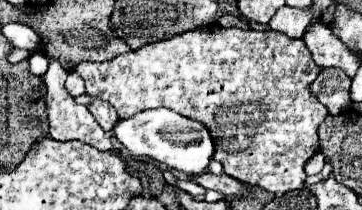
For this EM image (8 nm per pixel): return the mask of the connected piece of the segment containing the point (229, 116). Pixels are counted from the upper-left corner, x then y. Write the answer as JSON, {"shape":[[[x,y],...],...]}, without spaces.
{"shape":[[[218,24],[202,26],[130,50],[108,62],[80,62],[74,72],[84,78],[86,92],[110,102],[120,118],[128,118],[138,110],[164,106],[186,118],[204,122],[216,142],[212,158],[224,166],[224,172],[248,186],[260,186],[272,194],[302,190],[306,182],[304,164],[320,150],[318,126],[328,116],[328,110],[310,92],[310,84],[316,80],[320,66],[312,60],[304,40],[290,40],[274,30],[256,32],[222,28]]]}

